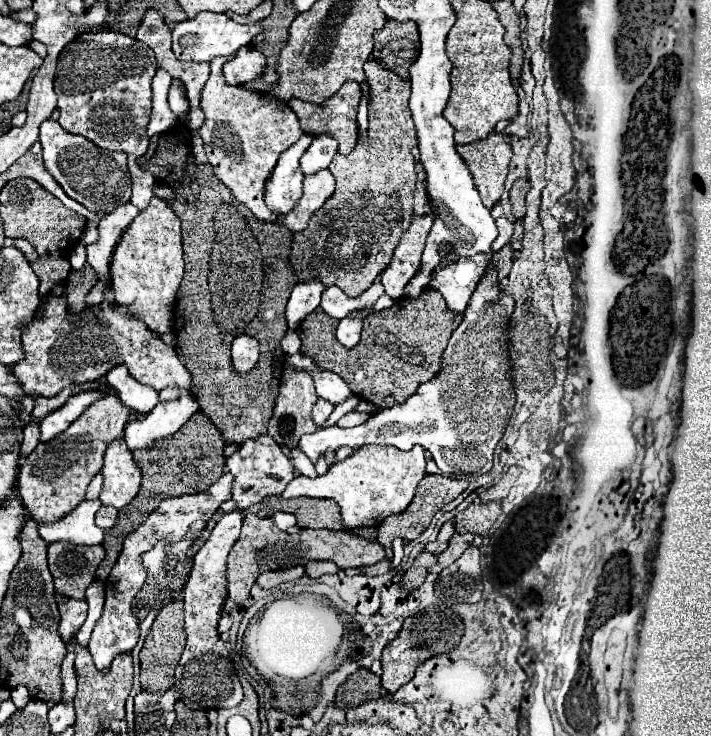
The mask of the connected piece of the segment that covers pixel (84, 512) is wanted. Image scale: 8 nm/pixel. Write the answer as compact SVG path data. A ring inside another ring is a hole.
M84 500L64 520L58 520L54 524L40 524L38 532L46 542L70 542L70 544L88 544L88 546L102 544L104 530L94 524L94 514L98 512L98 508L100 508L98 500Z

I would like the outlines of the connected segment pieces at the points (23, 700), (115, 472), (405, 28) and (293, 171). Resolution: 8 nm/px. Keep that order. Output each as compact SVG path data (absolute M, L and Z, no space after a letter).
M19 685L11 690L11 699L18 709L22 709L31 699L30 693L25 686Z
M124 440L108 446L104 454L104 468L100 470L104 476L104 486L100 492L100 502L104 506L124 508L138 494L140 486L140 470L132 460L132 452L126 448Z
M386 20L384 28L374 34L374 52L378 64L396 72L402 78L408 76L408 68L418 58L418 28L414 22Z
M302 134L296 144L292 144L286 152L280 154L276 168L266 180L264 198L268 208L272 212L276 210L278 216L286 216L298 204L300 192L302 192L302 180L304 180L304 174L298 170L300 168L298 160L302 152L310 146L310 142L312 142L312 136Z

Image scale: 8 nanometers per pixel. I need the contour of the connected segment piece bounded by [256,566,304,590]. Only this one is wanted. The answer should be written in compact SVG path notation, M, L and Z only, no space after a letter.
M292 566L292 568L286 568L286 570L274 570L274 572L262 572L256 580L256 584L264 590L268 588L274 588L282 582L292 582L292 580L298 580L300 576L304 574L304 566Z

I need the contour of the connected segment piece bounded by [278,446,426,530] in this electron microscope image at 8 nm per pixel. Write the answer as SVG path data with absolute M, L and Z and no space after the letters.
M362 446L354 450L346 460L330 466L328 472L318 478L296 476L278 498L332 498L340 506L344 530L354 530L360 526L378 526L386 516L404 512L412 502L416 486L424 474L426 458L422 446L414 446L408 452L402 452L394 446Z

